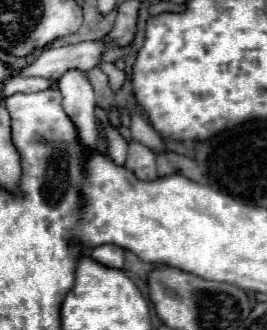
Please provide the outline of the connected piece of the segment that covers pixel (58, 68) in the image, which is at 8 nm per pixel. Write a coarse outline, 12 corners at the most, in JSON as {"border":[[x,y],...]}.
{"border":[[87,41],[45,49],[23,77],[59,79],[67,69],[89,73],[99,61],[127,55],[111,43]]}

